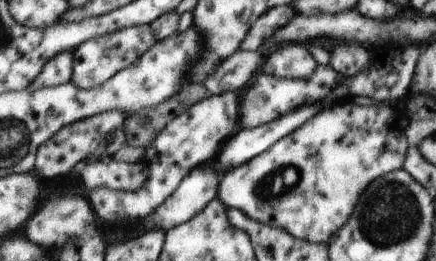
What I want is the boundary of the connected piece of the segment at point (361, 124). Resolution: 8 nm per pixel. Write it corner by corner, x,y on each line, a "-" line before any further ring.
350,100
338,102
309,118
303,125
281,138
242,166
228,169
218,184
218,198
226,208
240,208
248,218
284,228
290,236
328,245
357,206
360,194
374,178
400,170
408,142
404,130
408,120
388,106
361,106

